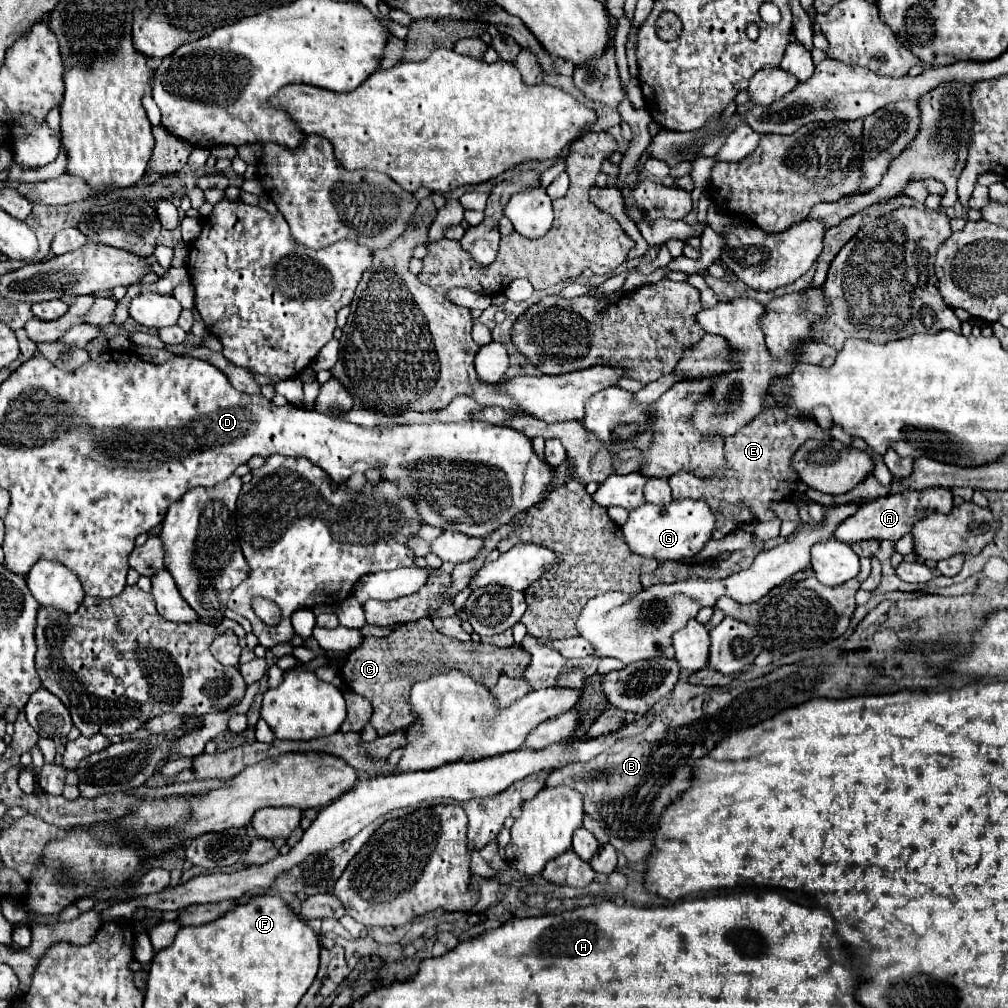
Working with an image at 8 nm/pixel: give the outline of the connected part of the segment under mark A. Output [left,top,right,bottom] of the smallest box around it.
[835,487,953,543]

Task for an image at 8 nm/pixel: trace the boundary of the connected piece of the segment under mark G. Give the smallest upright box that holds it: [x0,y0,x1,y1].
[621,499,717,561]

